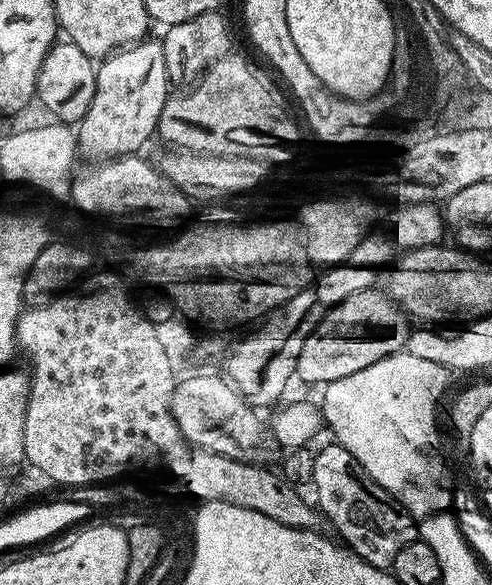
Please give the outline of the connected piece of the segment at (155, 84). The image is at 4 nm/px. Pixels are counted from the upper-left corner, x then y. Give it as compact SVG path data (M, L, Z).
M144 40L130 46L124 46L107 55L98 63L95 71L97 88L93 92L93 104L89 104L89 112L77 124L77 150L80 155L91 160L110 160L122 158L124 154L138 155L139 150L152 137L156 137L159 128L161 108L165 108L169 97L169 79L167 77L167 61L162 41Z

